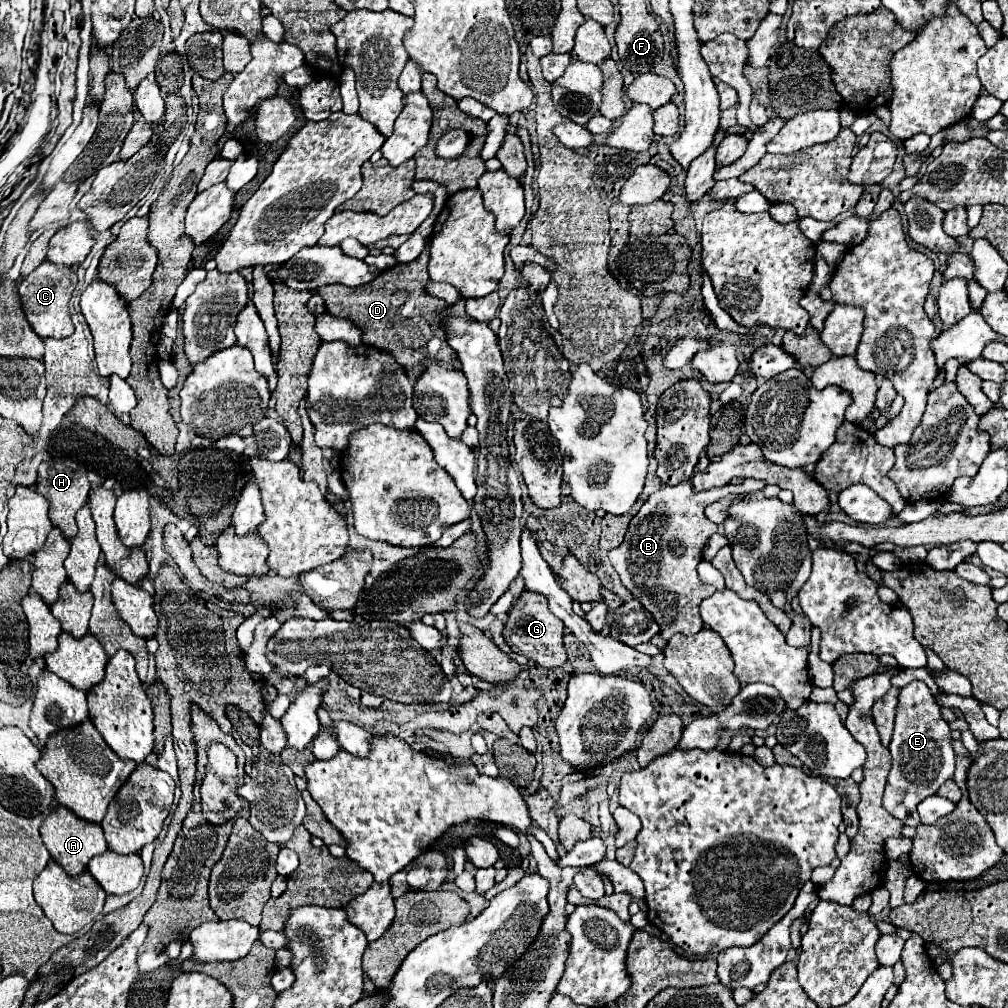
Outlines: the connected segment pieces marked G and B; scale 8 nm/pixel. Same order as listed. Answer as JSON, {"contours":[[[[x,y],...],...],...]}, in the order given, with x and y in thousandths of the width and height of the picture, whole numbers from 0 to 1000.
{"contours":[[[[518,587],[518,591],[512,595],[510,603],[506,605],[504,617],[500,621],[500,635],[502,639],[512,647],[522,651],[524,655],[528,655],[534,661],[540,663],[554,663],[558,661],[563,651],[562,651],[562,643],[560,643],[560,619],[556,613],[552,613],[546,605],[544,605],[544,597],[538,589],[532,587]]],[[[739,475],[737,479],[721,480],[716,484],[704,484],[690,488],[687,478],[681,480],[659,480],[649,488],[627,514],[619,538],[605,546],[603,554],[613,567],[617,579],[625,589],[649,611],[655,621],[655,629],[665,635],[667,629],[690,629],[698,623],[694,613],[694,597],[702,593],[708,583],[692,575],[690,562],[696,556],[700,536],[710,528],[710,520],[700,516],[698,504],[716,492],[739,490],[755,486],[759,478]]]]}

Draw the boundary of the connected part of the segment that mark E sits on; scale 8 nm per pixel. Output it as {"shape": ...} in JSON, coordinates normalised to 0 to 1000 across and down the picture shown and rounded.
{"shape":[[[913,675],[903,677],[891,688],[889,700],[889,720],[883,734],[885,764],[881,768],[881,778],[877,786],[877,802],[895,813],[899,819],[913,819],[913,810],[909,800],[929,788],[929,784],[946,770],[948,750],[944,744],[942,720],[933,708],[933,700],[925,690],[923,683]]]}

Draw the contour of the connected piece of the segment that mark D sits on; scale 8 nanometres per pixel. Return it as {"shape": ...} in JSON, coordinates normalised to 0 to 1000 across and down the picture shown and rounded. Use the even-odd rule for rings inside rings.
{"shape":[[[427,236],[423,238],[423,246],[419,248],[419,252],[405,260],[405,262],[393,262],[391,266],[385,266],[385,268],[379,268],[375,272],[375,276],[371,276],[367,282],[359,282],[355,286],[343,286],[341,282],[327,282],[327,284],[319,284],[315,288],[315,292],[321,296],[323,300],[323,310],[325,312],[331,312],[331,313],[339,313],[339,315],[345,315],[349,317],[353,323],[359,325],[361,329],[361,341],[365,343],[371,343],[371,345],[377,345],[377,347],[383,347],[387,349],[395,361],[399,361],[401,365],[407,365],[407,363],[415,363],[415,361],[423,361],[423,359],[452,359],[452,349],[444,343],[442,339],[442,327],[438,325],[438,317],[442,313],[454,313],[454,315],[464,315],[468,317],[464,312],[462,312],[462,304],[460,304],[460,296],[456,294],[452,298],[452,302],[442,302],[442,298],[438,296],[433,296],[429,292],[423,290],[423,282],[427,278],[425,274],[425,258],[427,258]],[[429,335],[435,335],[437,337],[437,351],[433,349],[427,349],[425,347],[425,341]]]}

